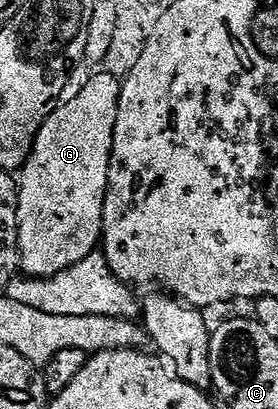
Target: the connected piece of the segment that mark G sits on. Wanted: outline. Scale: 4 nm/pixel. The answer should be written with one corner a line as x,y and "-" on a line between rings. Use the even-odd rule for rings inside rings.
97,74
70,102
62,101
43,124
33,151
19,174
19,248
21,270
30,279
49,278
94,253
101,242
105,193
109,187
109,161
121,82
113,74

